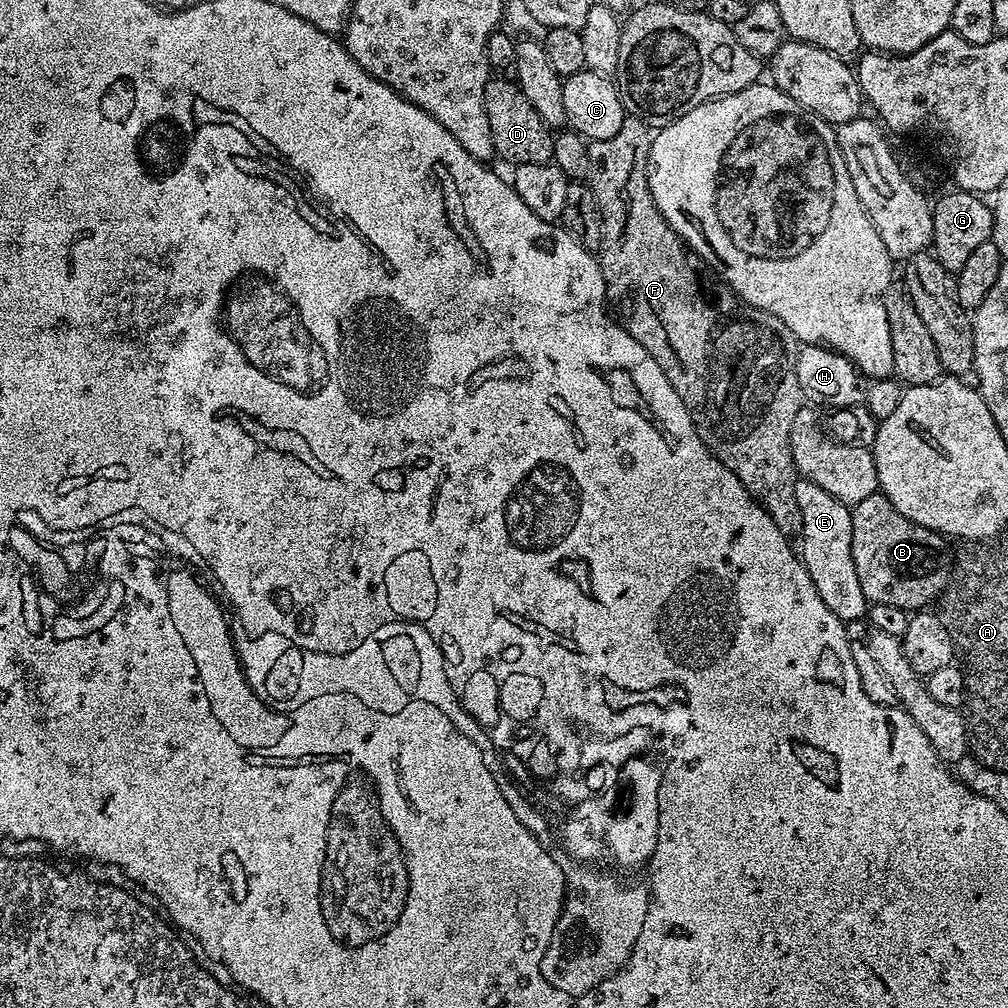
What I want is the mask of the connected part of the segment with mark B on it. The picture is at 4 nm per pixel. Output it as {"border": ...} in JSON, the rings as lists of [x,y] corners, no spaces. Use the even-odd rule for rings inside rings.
{"border":[[[879,490],[870,494],[870,498],[862,498],[862,502],[851,505],[851,510],[850,546],[854,554],[854,570],[858,570],[858,582],[862,585],[862,594],[866,594],[869,605],[924,610],[931,605],[928,604],[931,600],[936,602],[943,597],[954,571],[952,572],[952,552],[947,544],[949,541],[941,533],[931,532],[926,526],[918,526],[910,522],[910,518],[898,514],[898,510],[894,510],[892,503]]]}

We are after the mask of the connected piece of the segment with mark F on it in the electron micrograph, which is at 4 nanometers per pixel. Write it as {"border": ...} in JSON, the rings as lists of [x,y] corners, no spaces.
{"border":[[[625,115],[622,130],[618,130],[618,134],[614,134],[614,138],[593,140],[588,145],[590,170],[592,171],[590,187],[592,193],[598,198],[598,206],[604,223],[598,259],[608,295],[607,307],[616,323],[628,331],[630,338],[634,338],[634,342],[641,344],[646,350],[646,354],[650,354],[650,358],[654,358],[654,362],[658,362],[658,366],[662,366],[666,378],[670,378],[670,386],[674,386],[674,390],[678,390],[678,398],[682,398],[682,406],[686,406],[686,410],[690,410],[690,418],[694,422],[702,442],[706,442],[708,449],[739,478],[742,486],[746,486],[748,493],[764,507],[766,514],[770,514],[770,518],[774,518],[778,530],[782,530],[784,536],[799,537],[802,530],[802,510],[798,510],[798,498],[794,498],[794,486],[798,479],[798,473],[794,466],[792,443],[790,442],[790,430],[794,423],[794,414],[798,414],[798,410],[802,406],[798,374],[796,373],[798,341],[793,332],[774,314],[743,303],[732,287],[724,280],[717,278],[712,269],[708,267],[708,263],[684,243],[683,238],[666,222],[666,218],[662,218],[662,214],[650,194],[650,182],[648,181],[648,159],[650,158],[653,135],[653,129],[649,124],[642,122],[636,116]]]}

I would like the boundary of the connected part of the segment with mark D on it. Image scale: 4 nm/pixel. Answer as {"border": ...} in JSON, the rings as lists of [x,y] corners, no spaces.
{"border":[[[492,78],[484,88],[484,105],[486,106],[486,122],[490,122],[490,138],[494,138],[494,150],[499,159],[509,160],[509,165],[517,164],[550,164],[554,154],[553,133],[538,118],[538,110],[530,106],[526,94],[511,79]]]}

